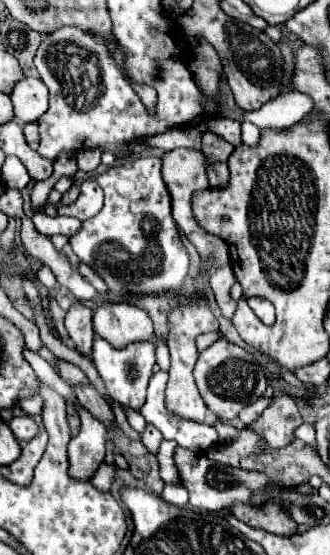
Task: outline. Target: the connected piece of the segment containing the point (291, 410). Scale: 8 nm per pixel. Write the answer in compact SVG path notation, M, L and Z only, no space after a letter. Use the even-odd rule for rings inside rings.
M274 388L274 400L262 412L262 416L250 424L250 430L258 434L270 448L282 448L294 442L294 430L302 424L296 402L280 388Z

